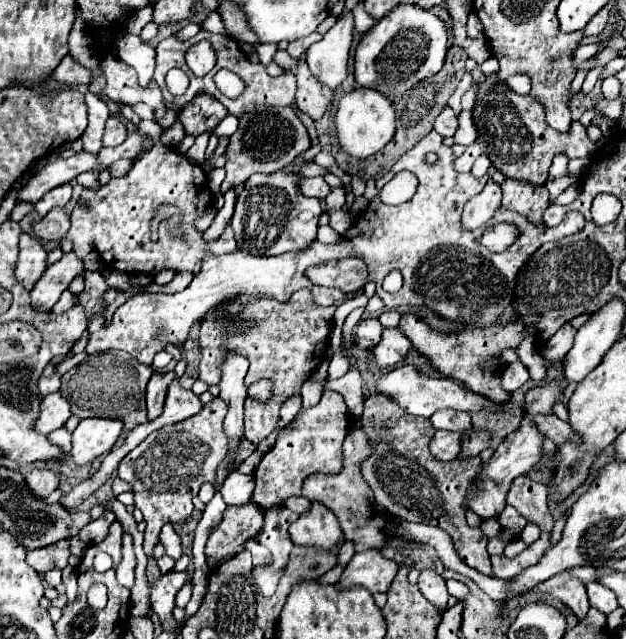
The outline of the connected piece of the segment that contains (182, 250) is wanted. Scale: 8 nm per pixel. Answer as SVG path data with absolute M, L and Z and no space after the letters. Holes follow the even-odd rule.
M141 120L137 128L153 138L153 148L133 160L133 166L127 176L111 178L97 192L85 188L79 204L71 212L71 230L65 234L65 240L73 242L73 250L77 252L77 256L85 258L87 252L95 248L99 258L113 270L127 274L143 272L153 276L153 272L165 268L173 268L177 272L187 270L197 274L201 270L203 254L235 252L237 244L229 226L225 228L225 234L219 240L207 244L207 248L201 248L197 242L201 232L193 228L193 220L201 216L211 202L205 172L183 154L173 152L175 148L169 148L159 142L159 136L163 132L159 124L151 120ZM81 204L87 204L89 210L83 210ZM163 204L181 208L181 214L177 218L181 218L181 226L185 226L185 240L161 240L155 244L155 248L151 248L151 220Z

